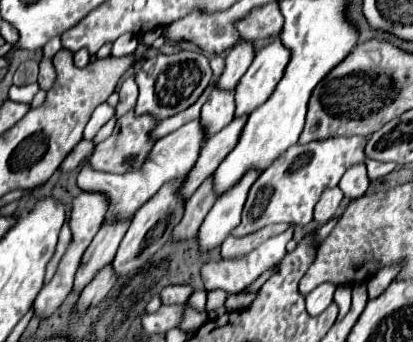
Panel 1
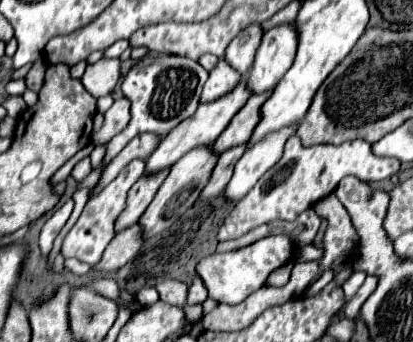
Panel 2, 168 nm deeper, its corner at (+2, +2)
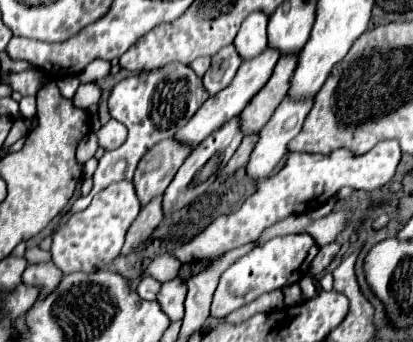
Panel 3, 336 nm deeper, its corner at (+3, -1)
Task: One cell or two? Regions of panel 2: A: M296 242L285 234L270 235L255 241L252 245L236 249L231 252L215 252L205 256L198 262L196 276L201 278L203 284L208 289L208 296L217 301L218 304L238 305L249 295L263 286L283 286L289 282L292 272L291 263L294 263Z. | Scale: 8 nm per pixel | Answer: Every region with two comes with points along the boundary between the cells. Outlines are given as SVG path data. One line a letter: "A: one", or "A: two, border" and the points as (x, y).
A: two, border (290, 265), (286, 264), (277, 269), (266, 280), (266, 285)

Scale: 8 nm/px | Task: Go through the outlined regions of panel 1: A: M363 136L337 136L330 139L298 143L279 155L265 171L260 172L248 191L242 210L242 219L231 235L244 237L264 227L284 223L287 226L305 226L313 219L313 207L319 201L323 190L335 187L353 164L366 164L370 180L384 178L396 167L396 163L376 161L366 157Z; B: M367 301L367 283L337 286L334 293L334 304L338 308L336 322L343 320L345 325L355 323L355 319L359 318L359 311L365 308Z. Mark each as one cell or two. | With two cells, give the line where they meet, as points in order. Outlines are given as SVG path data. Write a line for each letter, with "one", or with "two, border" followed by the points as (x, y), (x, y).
A: one
B: two, border (352, 286), (350, 308), (343, 319)

